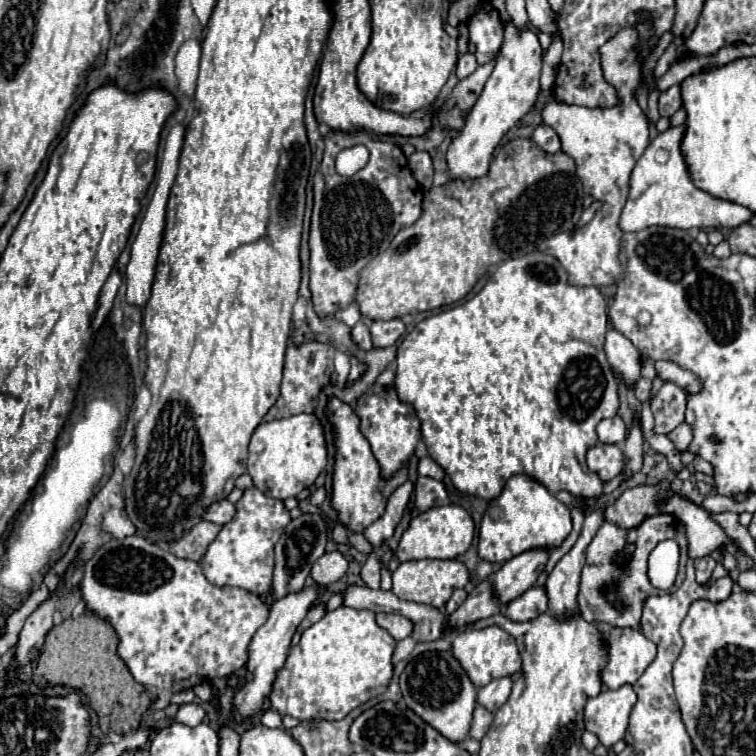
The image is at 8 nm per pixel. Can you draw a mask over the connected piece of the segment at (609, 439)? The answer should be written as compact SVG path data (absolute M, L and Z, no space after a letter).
M616 415L616 417L610 417L610 419L602 419L596 427L596 433L598 433L598 441L600 443L616 443L616 445L622 445L624 439L626 439L626 427L624 427L624 421Z

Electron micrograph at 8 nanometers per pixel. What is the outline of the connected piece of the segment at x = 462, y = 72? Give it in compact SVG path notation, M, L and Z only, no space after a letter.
M472 53L460 55L460 57L458 57L458 65L456 65L456 75L458 75L458 79L464 79L464 77L468 77L470 73L474 73L476 67L478 67L478 63L476 63L476 57L474 57Z

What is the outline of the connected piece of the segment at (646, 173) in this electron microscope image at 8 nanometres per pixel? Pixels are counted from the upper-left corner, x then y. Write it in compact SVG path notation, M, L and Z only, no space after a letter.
M684 125L670 127L660 133L638 159L636 167L630 175L630 191L626 205L620 217L622 231L642 231L652 225L662 227L678 227L678 229L732 229L736 225L748 223L754 215L748 207L740 207L738 203L730 203L724 199L716 199L706 191L700 191L692 179L688 177L688 167L684 165L684 157L680 153L680 139L684 135Z

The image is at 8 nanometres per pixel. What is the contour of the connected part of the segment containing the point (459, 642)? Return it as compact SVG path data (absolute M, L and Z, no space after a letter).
M492 625L486 629L464 629L458 631L452 637L452 653L454 657L460 661L462 669L468 673L470 681L476 687L484 687L488 685L492 679L500 679L500 677L508 677L508 675L516 675L522 667L520 661L520 653L516 647L516 641L512 635L508 635L504 629Z

